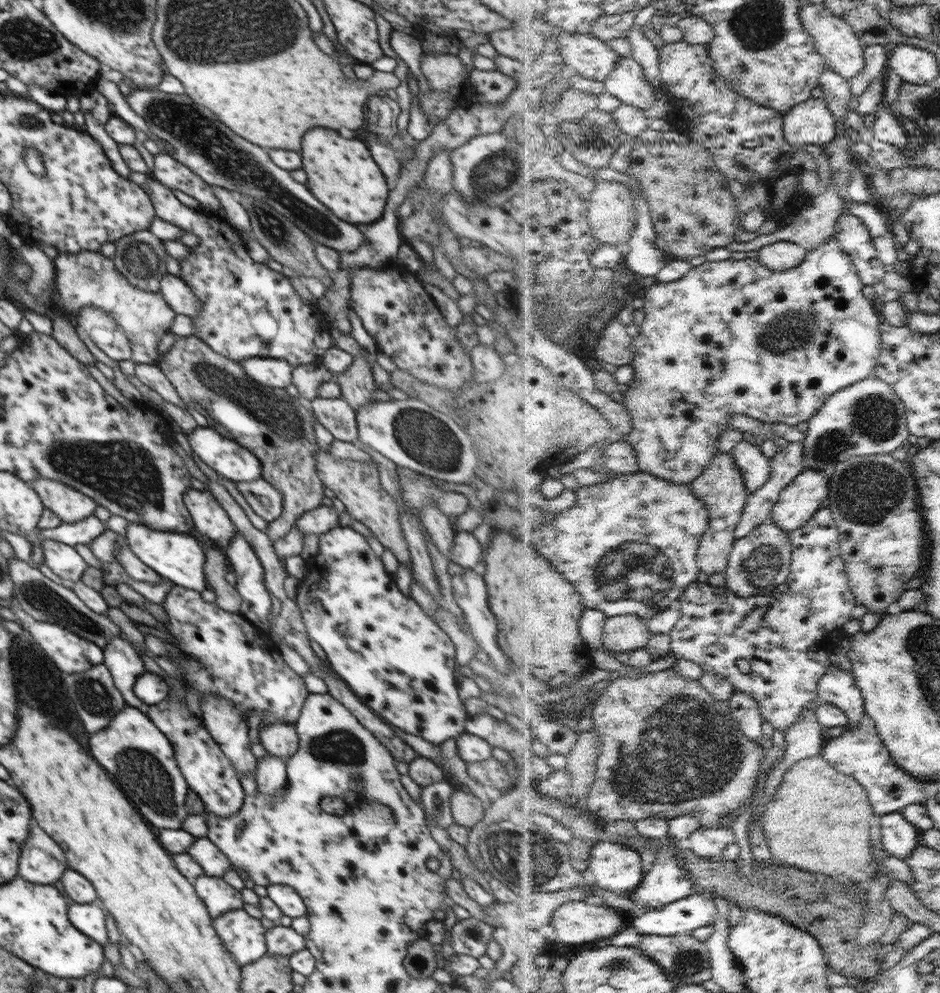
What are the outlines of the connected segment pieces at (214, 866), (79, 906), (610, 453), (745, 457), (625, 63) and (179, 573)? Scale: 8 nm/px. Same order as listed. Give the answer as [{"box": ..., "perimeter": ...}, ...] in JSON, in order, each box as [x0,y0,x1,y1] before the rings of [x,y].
[{"box":[188,838,231,877],"perimeter":[[[194,838],[194,845],[188,849],[188,854],[203,866],[204,872],[208,876],[222,877],[231,869],[230,859],[209,842],[207,838]]]},{"box":[67,901,110,946],"perimeter":[[[70,901],[67,916],[68,920],[82,934],[104,946],[110,943],[106,931],[105,917],[106,913],[99,903],[73,903]]]},{"box":[602,440,641,474],"perimeter":[[[624,440],[605,445],[604,452],[602,460],[610,471],[617,474],[634,474],[641,471],[637,450],[630,441]]]},{"box":[733,440,773,492],"perimeter":[[[744,440],[733,450],[733,453],[743,470],[750,492],[758,492],[771,480],[773,459],[764,454],[761,446]]]},{"box":[604,56,659,110],"perimeter":[[[633,56],[621,57],[614,72],[604,83],[610,95],[643,110],[659,102],[655,84],[647,77],[644,65]]]},{"box":[124,523,208,593],"perimeter":[[[128,523],[124,537],[129,549],[164,580],[190,590],[197,590],[199,593],[208,588],[204,574],[206,555],[196,538],[174,531],[154,530],[136,523]]]}]

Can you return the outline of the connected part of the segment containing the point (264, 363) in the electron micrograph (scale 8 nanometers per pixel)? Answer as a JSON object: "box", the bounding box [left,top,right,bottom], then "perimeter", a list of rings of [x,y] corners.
{"box":[239,358,293,390],"perimeter":[[[248,358],[239,364],[246,375],[262,386],[275,390],[292,384],[293,367],[284,359]]]}

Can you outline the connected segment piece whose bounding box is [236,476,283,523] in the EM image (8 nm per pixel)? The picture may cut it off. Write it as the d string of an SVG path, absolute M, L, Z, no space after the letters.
M262 476L255 481L236 483L236 486L252 510L268 523L282 514L282 493Z

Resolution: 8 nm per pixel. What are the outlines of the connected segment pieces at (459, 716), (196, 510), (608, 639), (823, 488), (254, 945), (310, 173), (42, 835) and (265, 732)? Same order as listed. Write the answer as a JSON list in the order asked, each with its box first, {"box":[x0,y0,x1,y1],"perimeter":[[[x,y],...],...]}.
[{"box":[295,524,469,744],"perimeter":[[[343,524],[328,532],[319,535],[318,553],[307,560],[308,573],[300,580],[298,584],[295,603],[301,610],[303,623],[305,624],[309,638],[318,642],[322,650],[327,654],[331,662],[329,668],[336,673],[363,701],[384,721],[390,722],[400,728],[400,730],[419,736],[432,744],[442,744],[450,738],[457,739],[465,732],[465,722],[469,715],[466,712],[464,703],[458,697],[458,683],[454,679],[454,671],[458,664],[456,662],[457,650],[451,638],[432,621],[432,618],[426,615],[422,608],[410,596],[406,597],[396,586],[396,581],[385,570],[382,559],[374,554],[372,547],[368,545],[365,537],[347,524]]]},{"box":[183,487,238,547],"perimeter":[[[191,487],[184,493],[183,501],[198,532],[212,538],[216,546],[226,547],[238,530],[214,495]]]},{"box":[603,614,654,654],"perimeter":[[[639,614],[609,617],[603,646],[616,654],[647,647],[654,635],[650,622]]]},{"box":[772,469,831,532],"perimeter":[[[808,469],[782,491],[772,519],[790,532],[804,528],[831,496],[831,479],[821,470]]]},{"box":[213,909,267,966],"perimeter":[[[244,909],[218,916],[213,920],[213,925],[240,966],[250,964],[267,953],[267,929]]]},{"box":[300,128,388,224],"perimeter":[[[312,128],[308,134],[304,134],[300,154],[302,170],[308,176],[306,186],[324,206],[332,208],[340,220],[350,222],[352,216],[352,224],[370,224],[382,216],[388,200],[388,188],[364,142],[346,140],[334,130]]]},{"box":[18,819,69,885],"perimeter":[[[34,819],[26,843],[20,849],[18,874],[34,884],[52,885],[69,868],[60,846],[46,834]]]},{"box":[260,721,299,762],"perimeter":[[[277,721],[272,725],[260,727],[260,743],[269,754],[287,762],[297,753],[299,736],[294,725]]]}]

